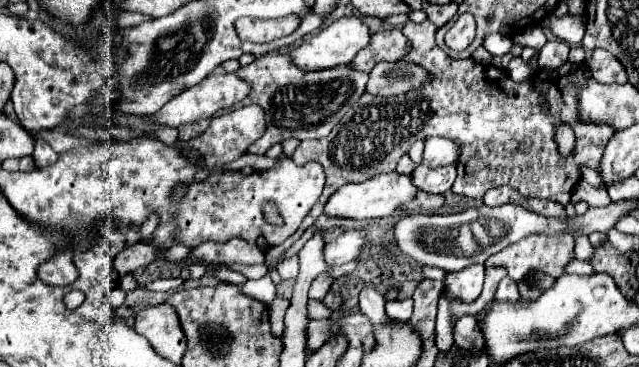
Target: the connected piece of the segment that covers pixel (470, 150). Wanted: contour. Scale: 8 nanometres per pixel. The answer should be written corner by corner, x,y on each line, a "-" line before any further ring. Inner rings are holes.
425,20
423,23
411,23
409,21
403,27
403,35
411,43
411,49
409,49
407,57
401,57
401,59
427,69
427,73
431,73
431,81
427,85
421,85
419,89
415,89
411,93
403,93
399,97
377,97
377,95
371,95
371,93
363,93
361,99
341,117
341,121
335,125
335,129
327,137
307,139
295,149
291,159
295,163
307,163
307,161
321,163
323,169
325,169
327,183
325,183
325,189
319,197
319,203
303,219
299,231
296,231
281,245
269,248
266,251
265,263
275,285
280,283
282,279
277,273
277,264
272,263
275,263
313,225
313,221
321,215
327,199
345,183
361,183
361,181
367,181
367,179
371,179
379,173
391,173
395,169
399,157
405,155
415,141
421,141
421,139
425,141
433,135
463,141
461,157
459,157
459,163
457,163
457,179
455,179
451,191
457,193
457,195
463,195
463,197
471,197
471,199
483,199
485,191
489,191
491,187
507,185
507,187
513,187
515,191
519,191
525,197
529,195
529,197
549,199
549,201
561,203
565,207
569,203
571,189
575,187
575,183
581,177
579,169
583,165
591,167
591,169
599,167
599,161
601,161
601,155
604,153
607,141
611,139
611,135
615,131
609,125
581,123
577,119
577,87
585,85
587,77
591,75
585,65
565,63
557,71
555,69
553,71
543,69
533,79
529,79
527,83
515,83
509,75
503,75
503,73
507,73
505,69
497,69
495,65
481,65
481,63
475,63
473,59
451,59
451,57
447,57
447,53
441,51
435,43
435,25
431,21
-
541,97
545,97
549,101
549,105
551,105
549,113
545,113
541,109
-
557,121
565,121
575,129
577,145
575,145
573,151
579,151
577,155
571,155
571,157
565,159
557,153
557,143
553,139

